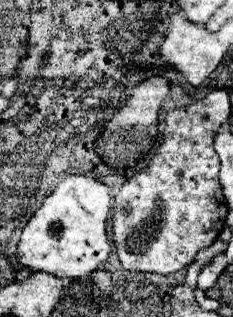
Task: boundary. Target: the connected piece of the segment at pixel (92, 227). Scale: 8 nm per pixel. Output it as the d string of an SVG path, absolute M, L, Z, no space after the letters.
M68 175L32 215L22 229L18 243L18 263L30 271L52 273L58 279L82 279L88 277L110 255L110 243L106 235L106 221L110 211L110 187L86 177Z

